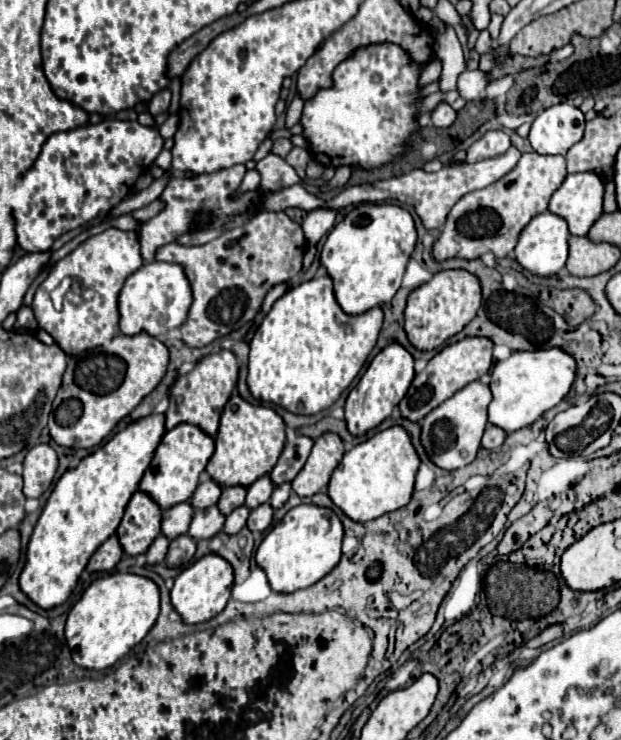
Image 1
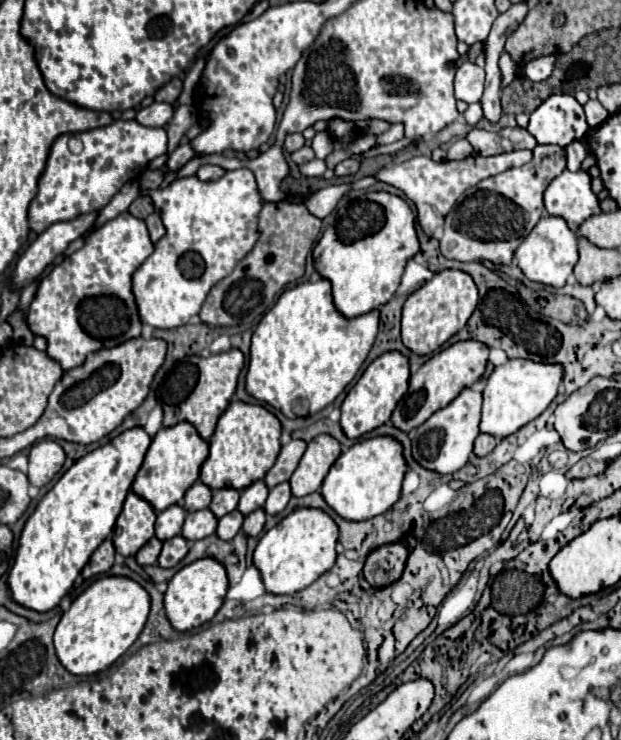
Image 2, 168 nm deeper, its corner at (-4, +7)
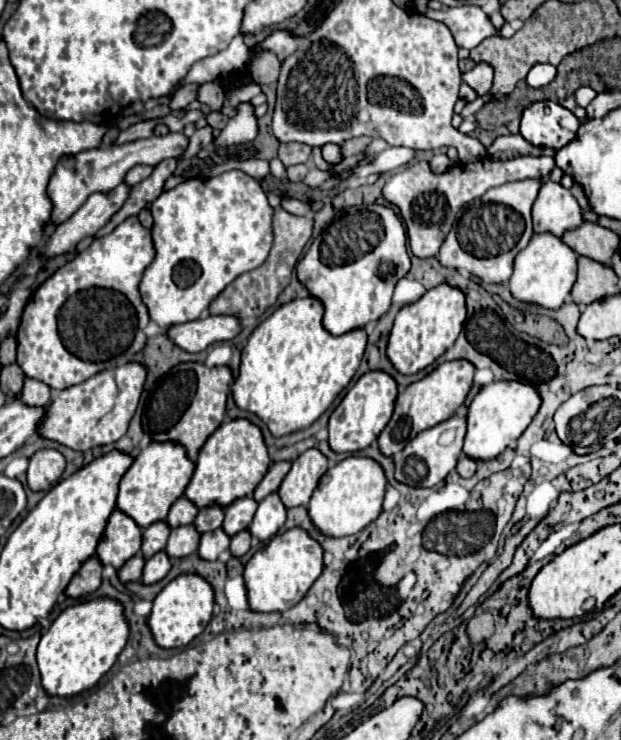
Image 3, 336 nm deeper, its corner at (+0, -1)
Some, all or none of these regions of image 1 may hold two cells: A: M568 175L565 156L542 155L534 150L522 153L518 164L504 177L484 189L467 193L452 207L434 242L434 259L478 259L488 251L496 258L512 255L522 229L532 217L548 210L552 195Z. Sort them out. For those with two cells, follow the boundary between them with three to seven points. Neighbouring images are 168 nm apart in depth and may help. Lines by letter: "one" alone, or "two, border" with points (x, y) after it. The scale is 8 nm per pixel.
A: one

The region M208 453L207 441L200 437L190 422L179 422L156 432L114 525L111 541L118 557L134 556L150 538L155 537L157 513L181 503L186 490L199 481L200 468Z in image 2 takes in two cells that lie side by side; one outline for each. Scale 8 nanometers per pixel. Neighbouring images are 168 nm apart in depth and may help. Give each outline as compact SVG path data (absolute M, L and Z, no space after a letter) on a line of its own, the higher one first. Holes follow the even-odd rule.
M190 422L160 428L151 438L142 466L132 482L131 492L146 500L156 513L181 503L186 490L199 481L200 468L208 458L208 453L207 441L200 437Z
M134 492L127 494L111 535L117 556L134 556L150 538L155 537L157 518L157 513L146 500Z

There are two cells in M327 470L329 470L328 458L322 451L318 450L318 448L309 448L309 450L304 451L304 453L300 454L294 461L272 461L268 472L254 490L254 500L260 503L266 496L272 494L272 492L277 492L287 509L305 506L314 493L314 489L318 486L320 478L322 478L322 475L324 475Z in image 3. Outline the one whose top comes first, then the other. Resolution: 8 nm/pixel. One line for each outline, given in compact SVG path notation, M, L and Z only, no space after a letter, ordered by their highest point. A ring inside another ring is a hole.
M309 448L293 461L288 475L278 487L278 495L287 509L308 504L322 475L329 470L326 455L318 448Z
M280 460L279 462L272 461L268 472L254 490L254 500L260 503L266 496L272 494L272 492L277 492L278 487L282 484L286 475L288 475L292 464L293 461L290 460Z

